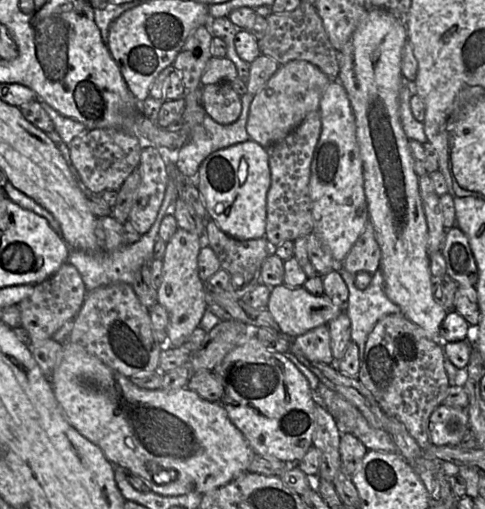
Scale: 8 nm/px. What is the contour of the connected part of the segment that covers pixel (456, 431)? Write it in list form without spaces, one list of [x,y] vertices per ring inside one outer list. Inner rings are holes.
[[[441,404],[430,416],[429,436],[436,446],[459,446],[469,429],[467,409]]]

